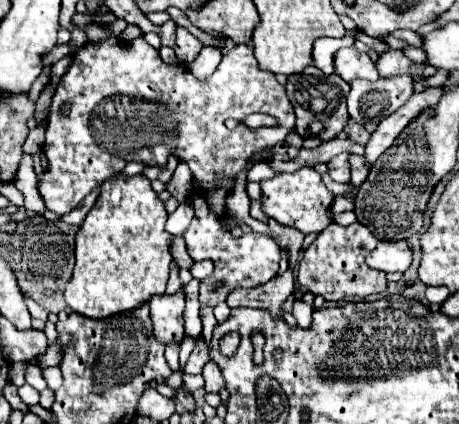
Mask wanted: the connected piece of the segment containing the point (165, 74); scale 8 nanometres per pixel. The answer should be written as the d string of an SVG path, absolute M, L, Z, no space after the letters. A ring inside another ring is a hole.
M110 36L98 44L82 46L74 54L68 72L62 76L62 80L56 86L56 94L52 98L52 106L48 114L46 142L44 142L44 154L50 166L40 176L40 194L50 212L64 216L72 212L84 200L84 196L88 196L102 180L112 178L128 162L134 160L134 162L144 162L146 166L166 168L168 156L174 154L178 160L186 162L192 170L190 202L194 206L194 220L192 226L184 230L182 238L188 244L188 254L192 256L192 260L208 258L214 262L214 272L200 282L200 304L214 308L218 302L224 302L226 296L236 288L256 288L266 284L278 274L280 248L272 238L254 232L236 238L230 232L222 230L220 220L226 216L226 196L234 190L238 172L250 170L252 160L262 160L262 162L272 160L274 156L272 148L294 130L294 124L296 124L296 114L292 102L288 100L286 88L278 84L274 74L258 68L258 62L250 46L244 44L234 46L228 54L224 54L212 78L202 82L196 80L192 72L182 64L178 66L164 64L158 52L144 38L124 42L122 46L122 42L116 36ZM62 104L70 104L68 114L62 114ZM254 112L264 112L274 116L278 120L278 126L258 128L258 130L250 130L242 124L238 124L234 130L228 130L224 126L224 120L228 118L242 122L246 116ZM216 282L222 284L218 292L212 290Z

